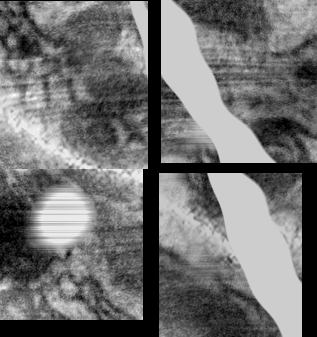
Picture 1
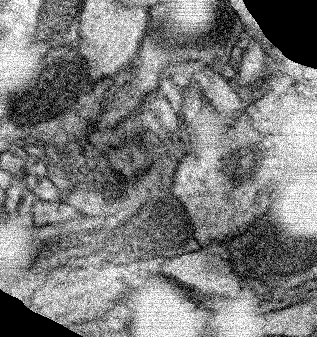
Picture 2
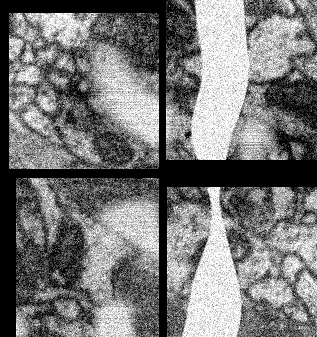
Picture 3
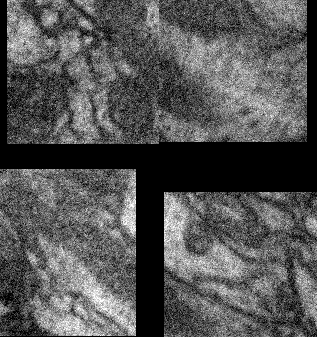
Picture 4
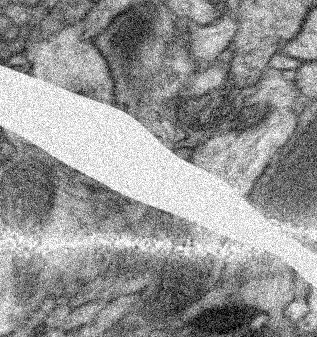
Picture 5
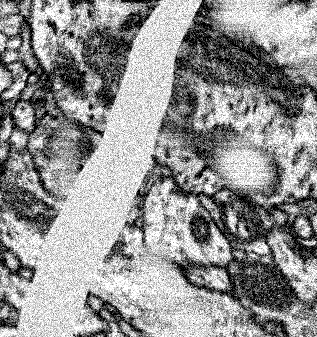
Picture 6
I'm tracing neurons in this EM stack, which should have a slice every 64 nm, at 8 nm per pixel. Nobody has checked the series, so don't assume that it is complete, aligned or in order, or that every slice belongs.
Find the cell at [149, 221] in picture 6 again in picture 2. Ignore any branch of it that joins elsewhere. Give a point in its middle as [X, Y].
[226, 190]

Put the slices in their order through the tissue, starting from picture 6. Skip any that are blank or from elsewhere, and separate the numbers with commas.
6, 4, 1, 5, 3, 2

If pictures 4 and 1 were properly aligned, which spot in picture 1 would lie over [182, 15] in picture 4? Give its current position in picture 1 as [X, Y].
[219, 15]

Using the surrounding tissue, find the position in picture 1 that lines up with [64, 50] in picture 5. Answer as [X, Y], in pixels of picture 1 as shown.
[298, 18]

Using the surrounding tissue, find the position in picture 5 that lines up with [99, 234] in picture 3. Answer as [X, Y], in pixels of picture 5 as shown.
[219, 292]

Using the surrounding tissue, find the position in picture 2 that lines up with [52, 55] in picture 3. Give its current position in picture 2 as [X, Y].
[12, 161]

